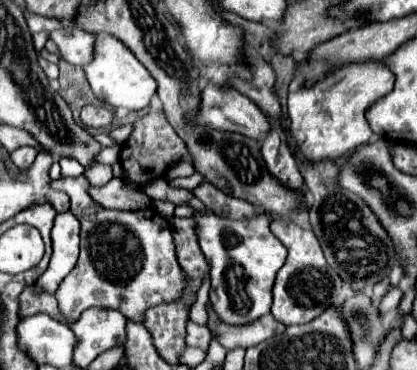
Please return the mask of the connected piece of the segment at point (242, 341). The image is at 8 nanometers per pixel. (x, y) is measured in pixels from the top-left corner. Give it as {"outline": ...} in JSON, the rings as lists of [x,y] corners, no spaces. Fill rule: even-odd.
{"outline":[[[210,302],[206,304],[206,310],[208,310],[208,324],[206,326],[210,328],[214,338],[226,350],[256,346],[256,344],[272,338],[278,330],[282,330],[282,326],[272,318],[272,314],[266,314],[266,316],[258,318],[256,322],[248,322],[248,326],[228,326],[226,322],[220,322],[216,318],[216,314],[212,314]]]}

